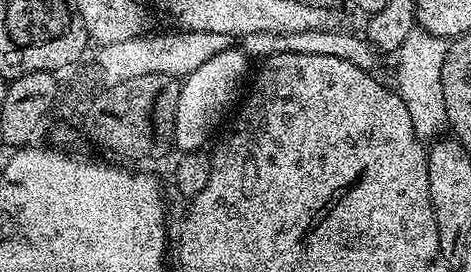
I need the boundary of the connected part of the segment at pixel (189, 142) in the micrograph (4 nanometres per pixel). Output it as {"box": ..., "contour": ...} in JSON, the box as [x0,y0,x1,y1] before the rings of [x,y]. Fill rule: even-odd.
{"box":[173,48,249,151],"contour":[[[228,48],[217,52],[217,56],[205,60],[205,64],[201,64],[201,68],[197,68],[197,72],[182,79],[180,86],[183,87],[177,90],[175,100],[173,146],[176,151],[203,150],[206,142],[212,141],[213,135],[220,129],[219,121],[223,117],[225,117],[224,119],[228,117],[229,111],[236,105],[237,99],[244,89],[245,79],[248,77],[247,62],[249,63],[248,55],[242,49]],[[235,97],[237,97],[236,102]],[[227,109],[229,109],[228,114]],[[211,133],[213,133],[212,138]]]}

